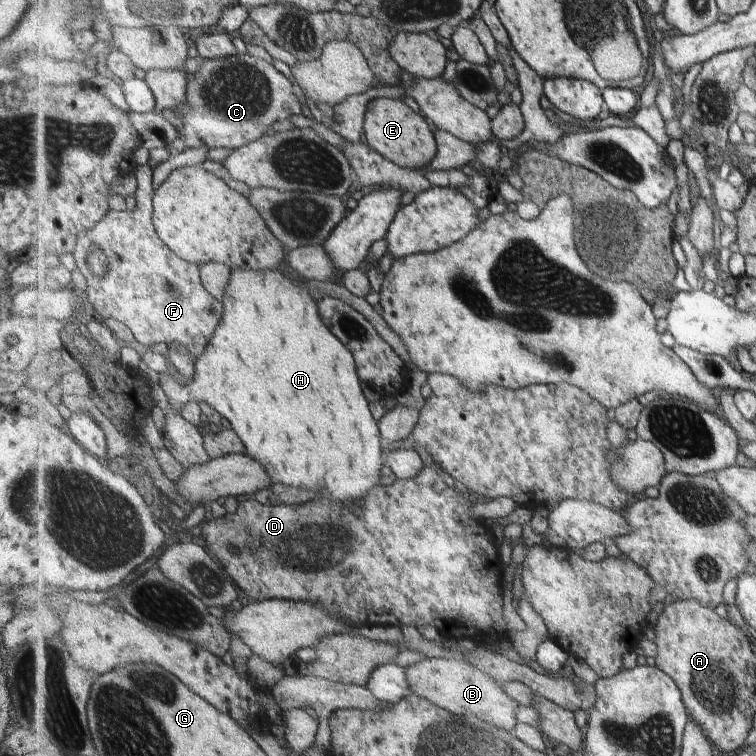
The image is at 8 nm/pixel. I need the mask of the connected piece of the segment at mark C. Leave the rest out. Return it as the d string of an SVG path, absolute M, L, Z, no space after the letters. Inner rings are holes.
M248 52L239 53L224 59L211 59L208 62L203 60L200 70L193 76L193 82L189 84L189 105L186 105L185 111L185 124L179 128L180 136L185 140L185 144L188 147L198 147L205 144L207 147L228 147L231 149L238 149L239 147L245 146L250 142L256 141L263 135L271 133L270 125L274 121L279 121L281 119L288 119L290 115L301 114L301 102L295 98L293 94L293 80L289 80L289 76L282 74L273 66L270 59L256 57L255 55L250 55Z

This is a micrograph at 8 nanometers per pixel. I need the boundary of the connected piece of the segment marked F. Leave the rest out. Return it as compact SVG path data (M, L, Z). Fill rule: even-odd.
M146 164L139 165L135 170L135 177L137 182L136 208L126 211L108 211L98 223L95 223L94 227L91 227L91 230L79 235L78 245L68 261L73 261L87 279L88 289L85 295L88 296L90 302L89 310L94 311L98 317L111 318L111 322L117 319L124 323L132 331L134 338L146 347L153 346L157 342L165 342L168 346L179 342L187 346L195 358L199 358L209 349L214 332L221 324L224 304L204 286L200 265L183 260L159 236L154 223L153 168ZM95 250L100 250L105 260L109 262L109 270L102 277L99 274L105 266L93 268L91 264Z

